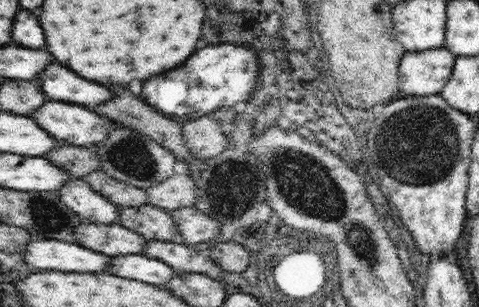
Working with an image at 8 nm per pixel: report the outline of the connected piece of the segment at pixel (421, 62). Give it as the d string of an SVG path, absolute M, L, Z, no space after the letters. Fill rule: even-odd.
M445 46L421 52L406 51L398 68L400 94L440 94L451 76L455 59L456 56Z

